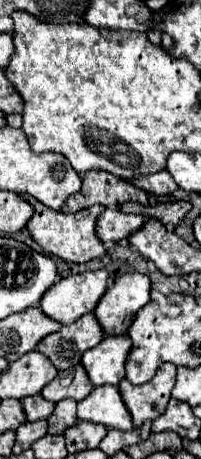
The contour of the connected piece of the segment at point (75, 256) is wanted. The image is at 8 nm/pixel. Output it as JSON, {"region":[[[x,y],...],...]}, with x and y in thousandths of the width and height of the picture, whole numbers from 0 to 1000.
{"region":[[[119,429],[159,451],[169,451],[169,473],[139,481],[139,499],[169,516],[169,525],[249,556],[279,556],[318,569],[348,569],[348,573],[428,573],[468,560],[517,560],[527,556],[527,542],[507,534],[507,525],[488,521],[468,495],[478,495],[478,477],[488,468],[517,460],[507,447],[458,447],[438,455],[408,455],[368,468],[328,468],[308,460],[269,460],[229,447],[209,447],[189,434],[169,429]]]}

